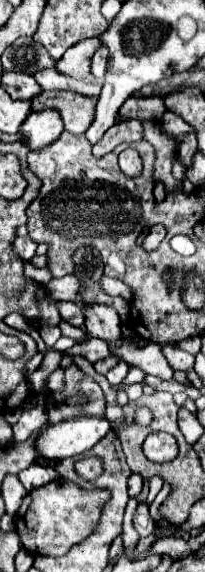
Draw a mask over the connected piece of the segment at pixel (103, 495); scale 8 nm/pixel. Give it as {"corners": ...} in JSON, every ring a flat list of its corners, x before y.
{"corners":[[53,480,41,488,31,490,17,512,17,534,21,536,23,548,31,554,63,556,71,546,83,542,99,524,101,510,109,500,107,488,83,490,79,484,69,480]]}

